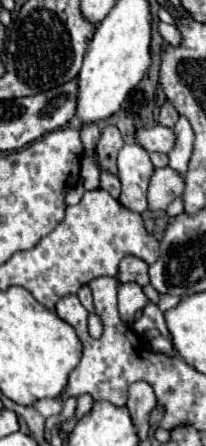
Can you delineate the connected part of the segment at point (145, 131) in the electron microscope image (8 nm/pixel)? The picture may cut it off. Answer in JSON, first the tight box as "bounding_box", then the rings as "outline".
{"bounding_box":[134,125,174,153],"outline":[[[162,125],[156,127],[138,127],[134,131],[136,143],[142,145],[148,153],[158,151],[158,153],[168,153],[170,147],[174,145],[174,131]]]}

